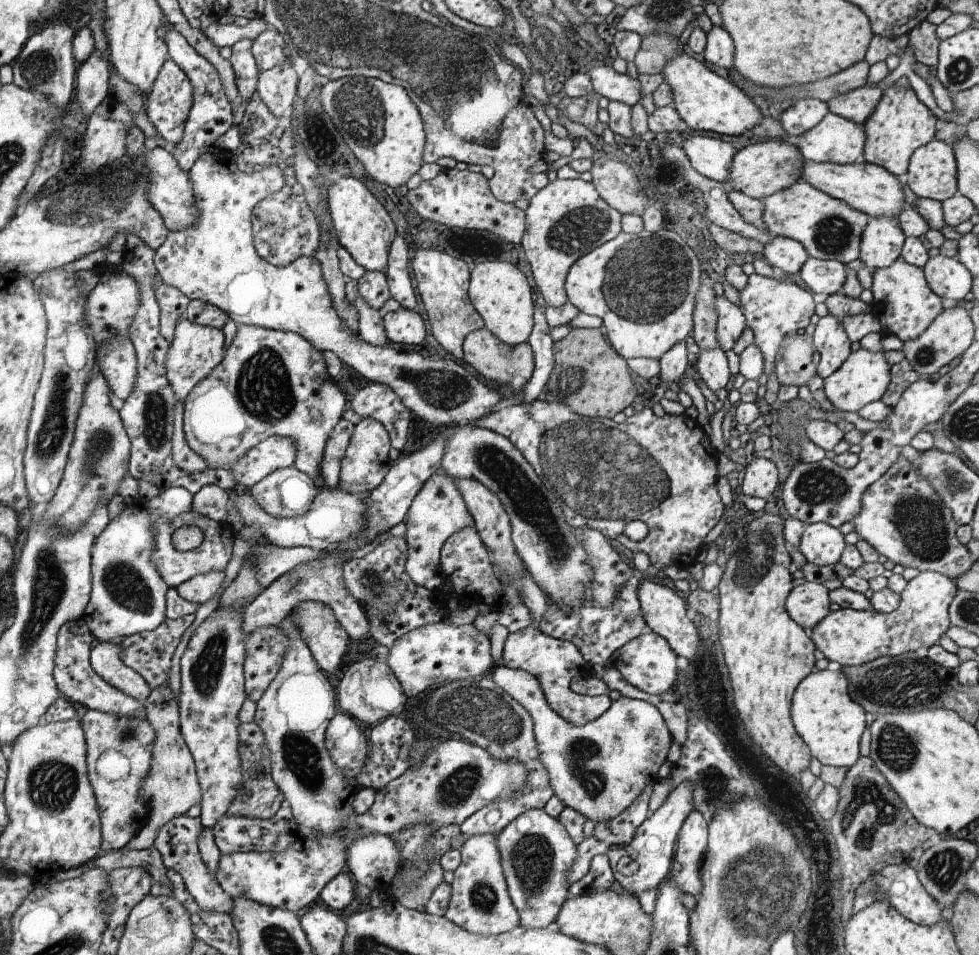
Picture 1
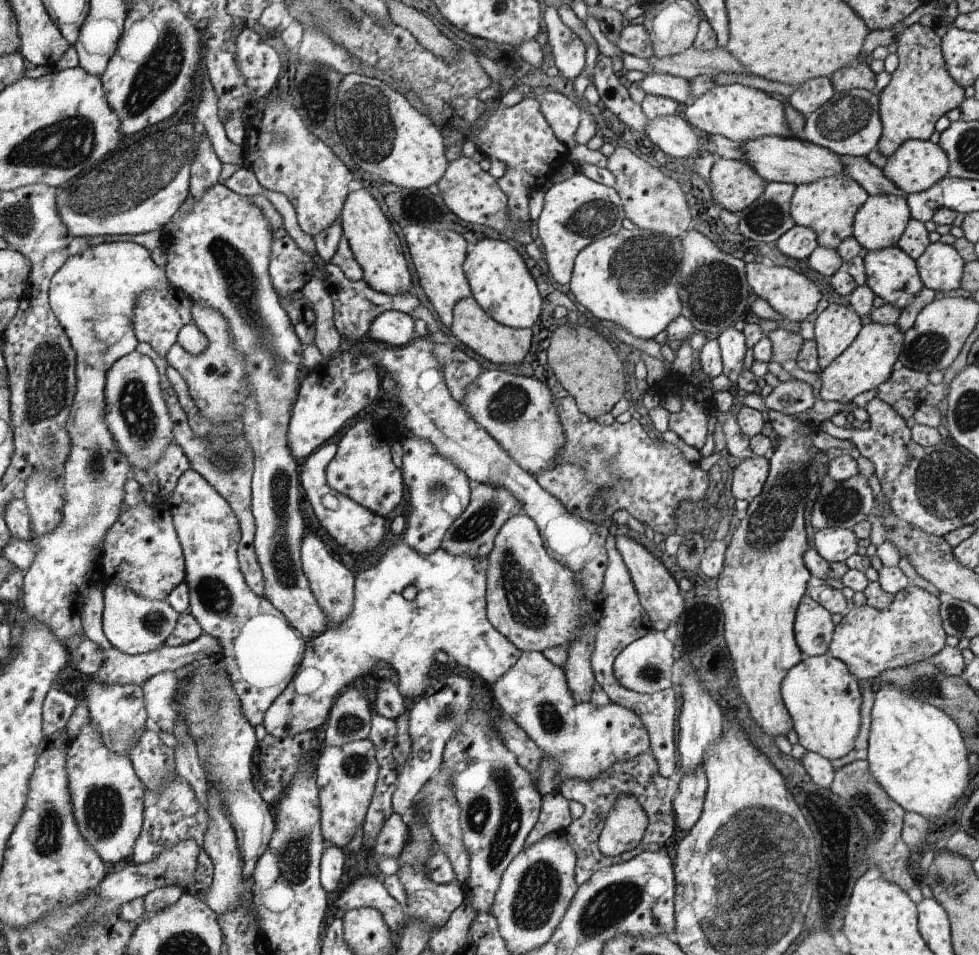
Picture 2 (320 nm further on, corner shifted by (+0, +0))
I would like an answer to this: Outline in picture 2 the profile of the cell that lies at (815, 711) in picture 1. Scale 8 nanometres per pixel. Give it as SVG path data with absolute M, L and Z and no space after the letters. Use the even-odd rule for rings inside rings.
M828 654L813 657L804 656L793 666L781 682L781 695L790 713L793 728L798 735L798 744L808 751L825 756L829 761L838 760L854 749L854 742L860 730L860 704L862 695L856 678L840 659Z

